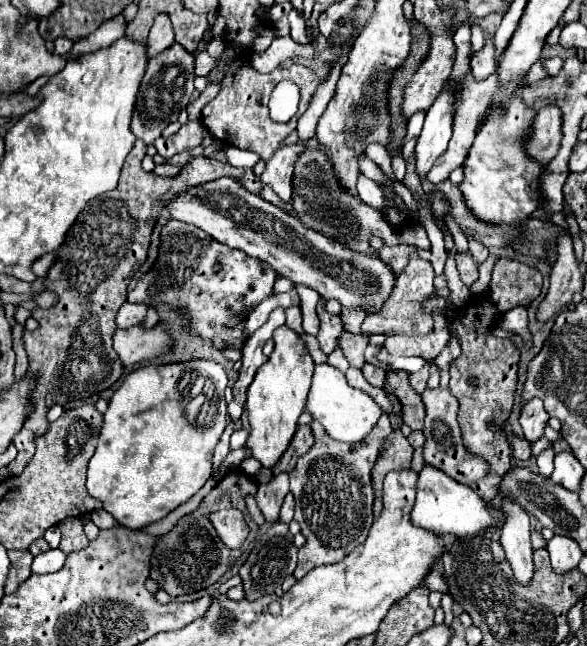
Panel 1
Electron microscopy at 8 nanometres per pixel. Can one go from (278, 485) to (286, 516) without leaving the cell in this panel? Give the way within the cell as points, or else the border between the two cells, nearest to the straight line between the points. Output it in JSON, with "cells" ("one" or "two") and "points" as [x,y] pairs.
{"cells":"two","points":[[279,521],[281,507],[284,498],[286,497],[286,494],[288,494],[289,491]]}

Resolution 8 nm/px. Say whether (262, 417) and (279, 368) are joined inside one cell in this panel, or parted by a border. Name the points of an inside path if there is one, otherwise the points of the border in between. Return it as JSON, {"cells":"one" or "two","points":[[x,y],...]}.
{"cells":"one","points":[[277,393]]}

